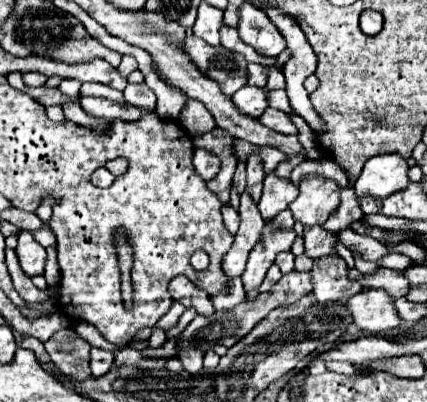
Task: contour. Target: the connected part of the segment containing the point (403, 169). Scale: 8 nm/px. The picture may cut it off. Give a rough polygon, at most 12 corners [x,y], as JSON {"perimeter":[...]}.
{"perimeter":[[399,154],[373,156],[353,190],[389,198],[411,184]]}

